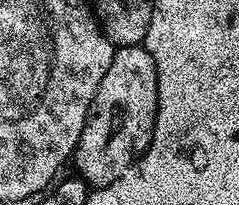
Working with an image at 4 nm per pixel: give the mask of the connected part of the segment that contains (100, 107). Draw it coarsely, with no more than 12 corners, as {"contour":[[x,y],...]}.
{"contour":[[121,46],[94,92],[75,173],[114,184],[150,144],[158,76]]}

